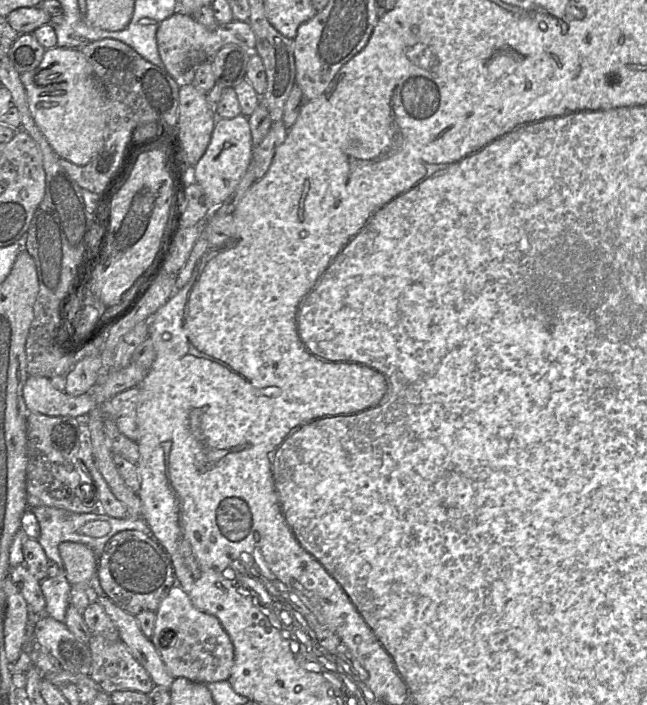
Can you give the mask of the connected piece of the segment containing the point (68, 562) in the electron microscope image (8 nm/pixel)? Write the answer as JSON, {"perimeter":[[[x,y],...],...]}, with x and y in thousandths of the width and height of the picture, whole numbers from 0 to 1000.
{"perimeter":[[[96,769],[90,773],[93,790],[99,800],[100,817],[110,830],[141,830],[141,823],[150,814],[151,791],[144,780],[131,772],[119,769]]]}

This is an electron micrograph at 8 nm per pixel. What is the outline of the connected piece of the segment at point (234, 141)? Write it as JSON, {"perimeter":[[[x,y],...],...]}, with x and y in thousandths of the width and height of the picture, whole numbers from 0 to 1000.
{"perimeter":[[[369,162],[363,167],[334,170],[315,220],[298,238],[291,237],[297,255],[314,267],[328,296],[342,291],[371,260],[388,233],[391,211],[383,166]]]}

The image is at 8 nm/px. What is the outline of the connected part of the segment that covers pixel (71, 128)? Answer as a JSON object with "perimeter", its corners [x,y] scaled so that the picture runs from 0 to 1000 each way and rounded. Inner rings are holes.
{"perimeter":[[[73,70],[60,94],[31,111],[46,160],[85,217],[121,235],[136,233],[161,206],[164,148],[158,122],[125,70]]]}

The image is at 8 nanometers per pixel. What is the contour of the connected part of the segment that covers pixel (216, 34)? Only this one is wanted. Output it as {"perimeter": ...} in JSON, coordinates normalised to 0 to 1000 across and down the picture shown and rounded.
{"perimeter":[[[270,17],[250,30],[241,47],[244,74],[258,102],[283,122],[297,118],[306,94],[326,88],[335,74],[352,62],[368,64],[383,72],[393,72],[396,52],[383,30],[360,28],[351,34],[337,34],[331,43],[323,43],[306,33],[297,21]]]}

